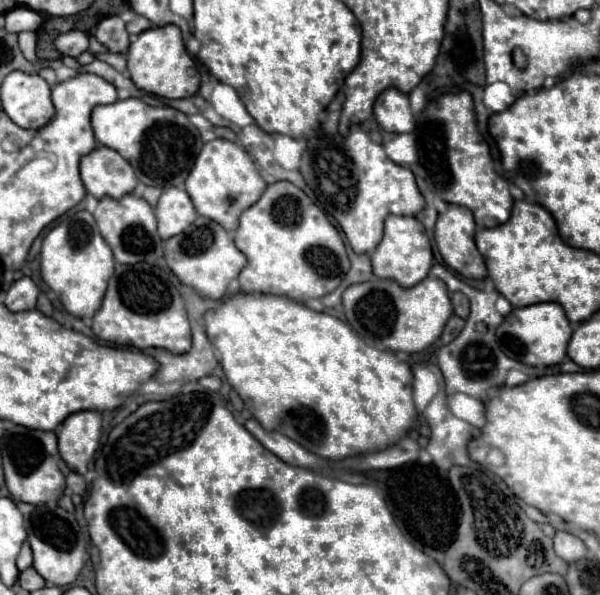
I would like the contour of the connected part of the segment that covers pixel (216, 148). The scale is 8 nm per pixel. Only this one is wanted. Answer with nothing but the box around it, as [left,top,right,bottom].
[185,138,267,230]

